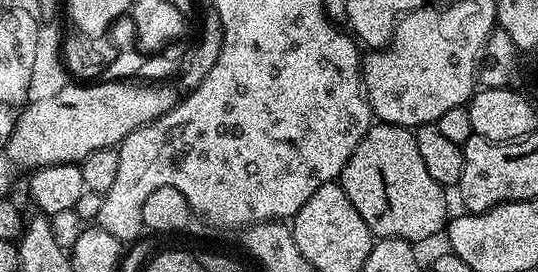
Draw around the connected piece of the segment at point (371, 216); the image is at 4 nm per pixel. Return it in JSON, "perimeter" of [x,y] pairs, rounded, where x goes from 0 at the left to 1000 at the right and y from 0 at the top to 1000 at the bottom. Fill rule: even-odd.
{"perimeter":[[[697,452],[677,493],[669,537],[654,551],[654,581],[639,610],[632,651],[632,673],[639,713],[662,757],[662,787],[677,801],[684,846],[693,853],[697,871],[716,875],[734,868],[745,882],[779,890],[792,882],[797,868],[807,868],[823,849],[833,824],[829,794],[829,721],[823,680],[796,640],[796,621],[788,614],[788,596],[781,581],[781,551],[773,537],[770,485],[758,471],[745,471],[742,456]]]}

